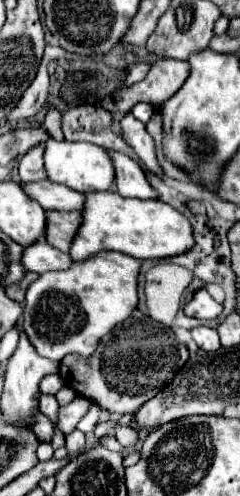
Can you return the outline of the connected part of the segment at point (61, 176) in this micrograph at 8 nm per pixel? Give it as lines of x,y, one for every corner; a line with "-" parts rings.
53,138
47,140
45,148
45,170
51,182
65,184
71,190
77,192
101,192
109,190
115,182
115,172
113,172
113,162
109,160
109,154
105,148
89,144
89,142
57,142

